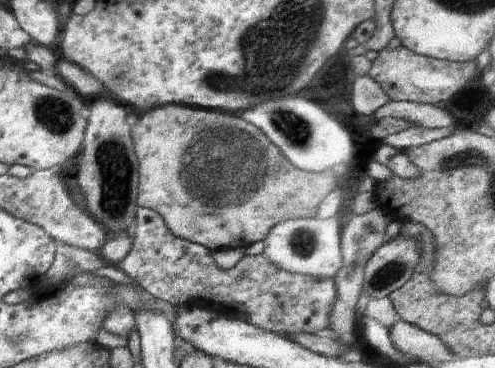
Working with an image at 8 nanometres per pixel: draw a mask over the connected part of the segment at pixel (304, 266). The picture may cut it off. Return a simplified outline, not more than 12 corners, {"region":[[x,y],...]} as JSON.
{"region":[[337,217],[291,218],[264,239],[271,264],[334,279]]}

